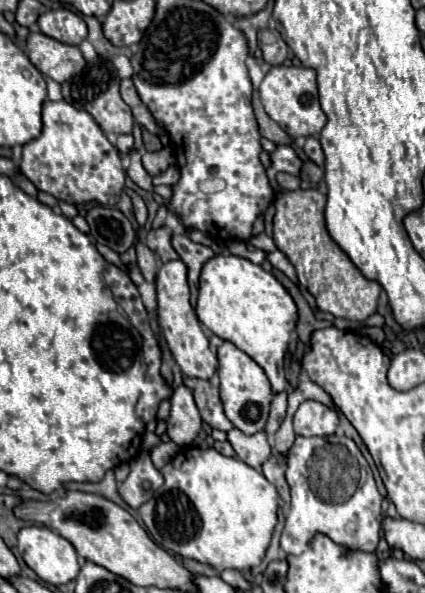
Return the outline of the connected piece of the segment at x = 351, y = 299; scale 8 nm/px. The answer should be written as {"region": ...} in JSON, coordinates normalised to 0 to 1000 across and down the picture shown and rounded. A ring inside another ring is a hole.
{"region":[[[673,320],[649,331],[645,347],[645,411],[678,432],[696,452],[701,476],[739,499],[748,519],[828,543],[856,543],[871,530],[880,530],[899,486],[889,476],[861,472],[776,401],[762,378],[767,331],[753,320]]]}

